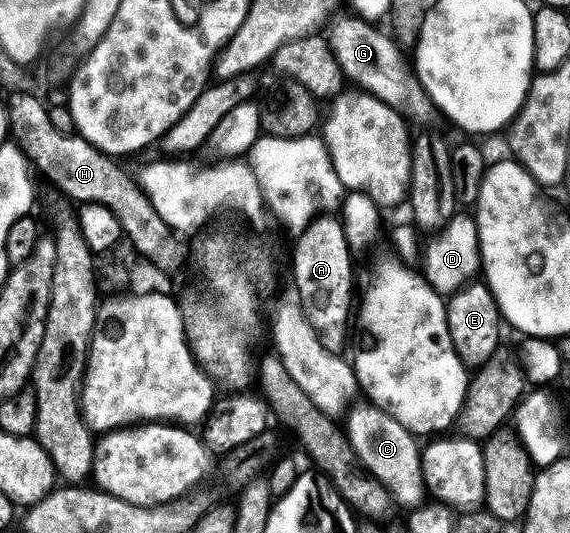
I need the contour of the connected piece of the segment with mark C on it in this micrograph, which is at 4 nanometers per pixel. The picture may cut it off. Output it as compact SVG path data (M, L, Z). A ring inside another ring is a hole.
M356 402L345 415L345 434L360 464L368 476L378 479L387 487L398 506L400 503L406 509L411 509L422 504L429 492L427 484L423 482L423 457L420 444L415 444L418 443L416 436L404 429L389 412L370 402L362 402Z

